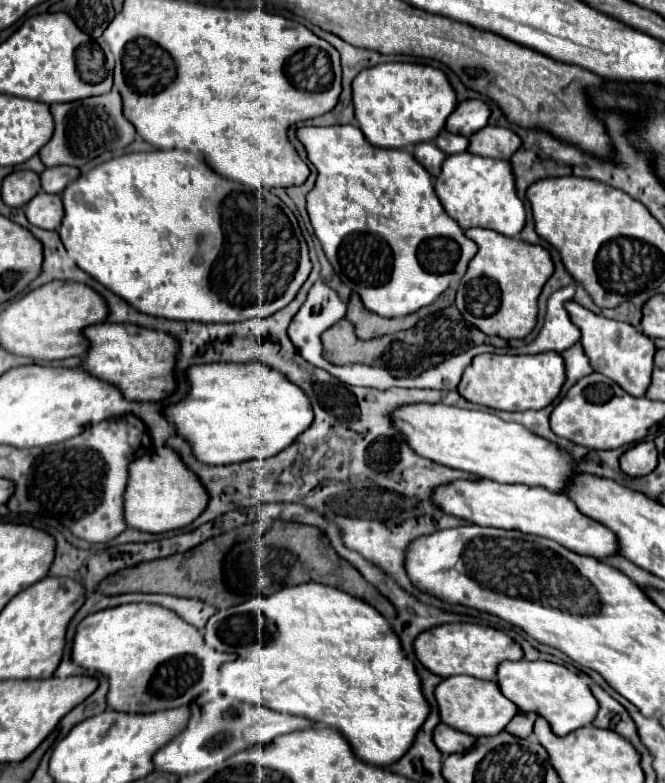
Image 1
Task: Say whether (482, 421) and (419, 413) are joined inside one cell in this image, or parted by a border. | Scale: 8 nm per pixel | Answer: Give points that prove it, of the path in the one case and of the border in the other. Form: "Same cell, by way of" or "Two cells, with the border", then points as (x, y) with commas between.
Same cell, by way of (451, 423)

